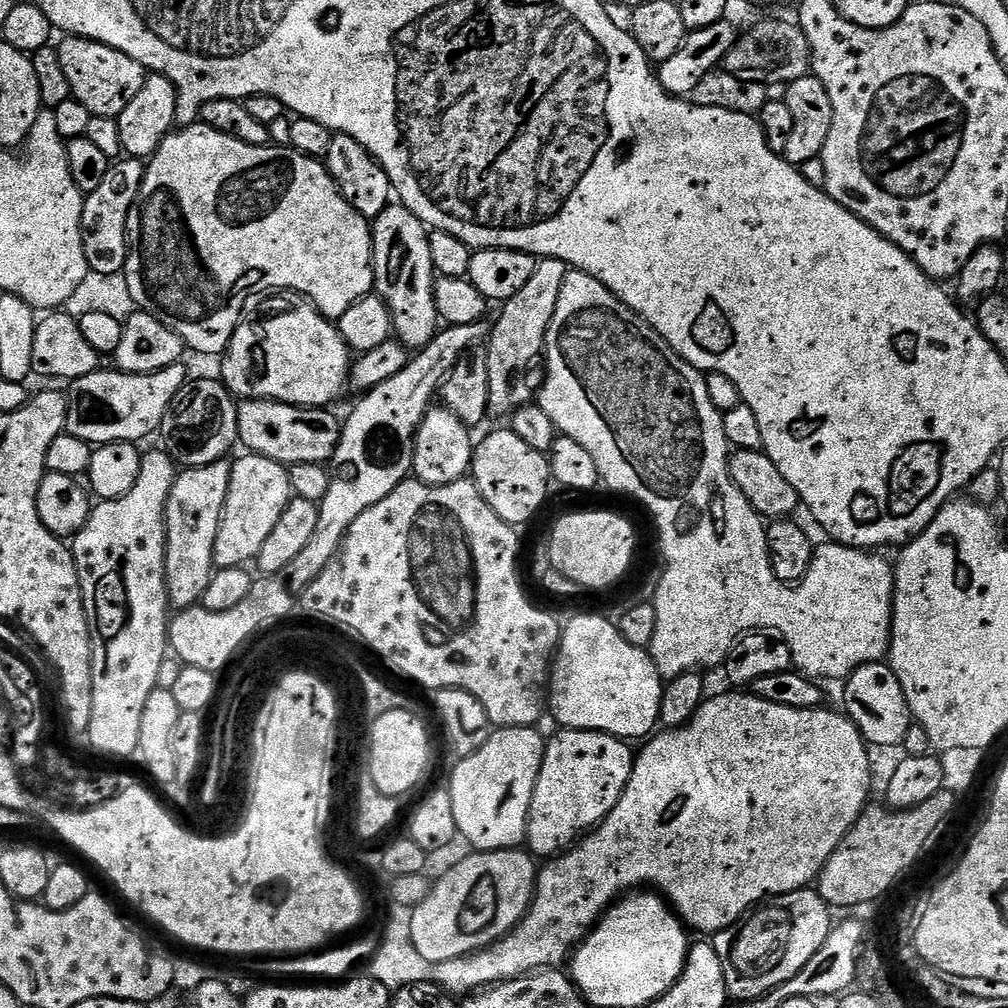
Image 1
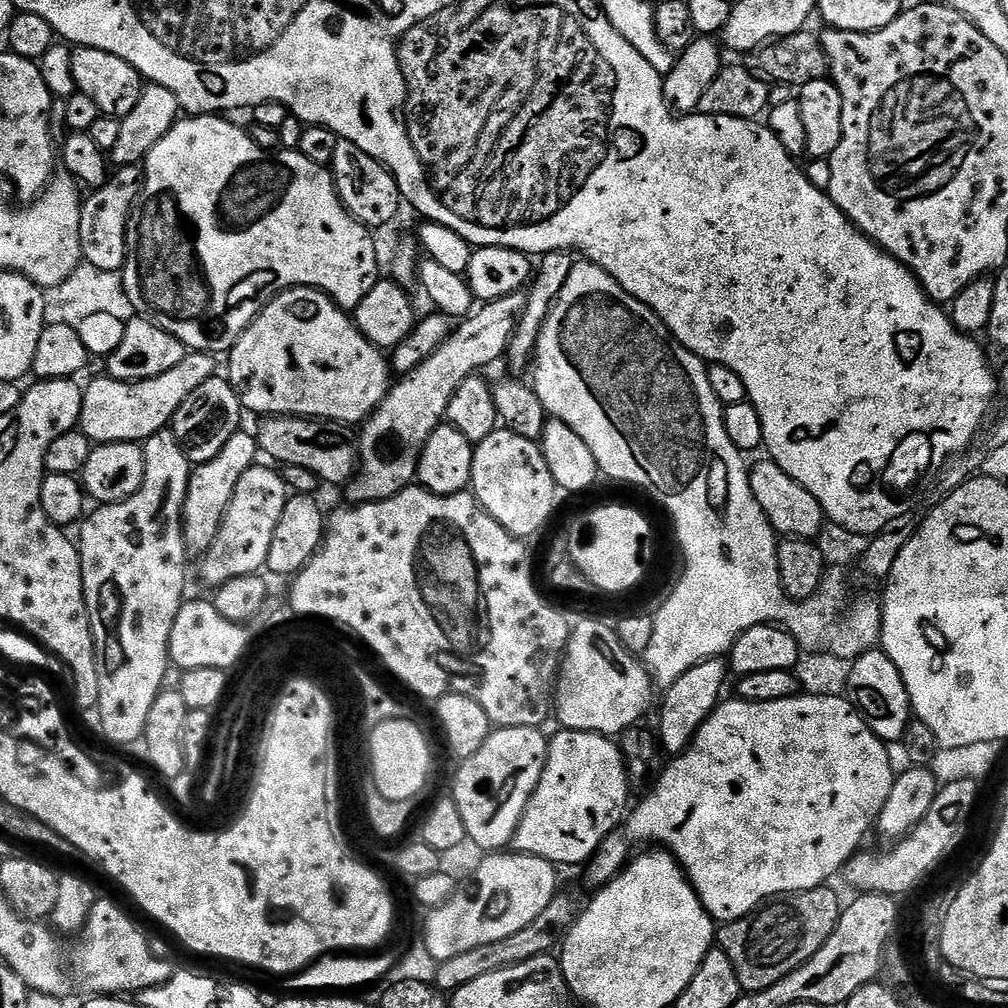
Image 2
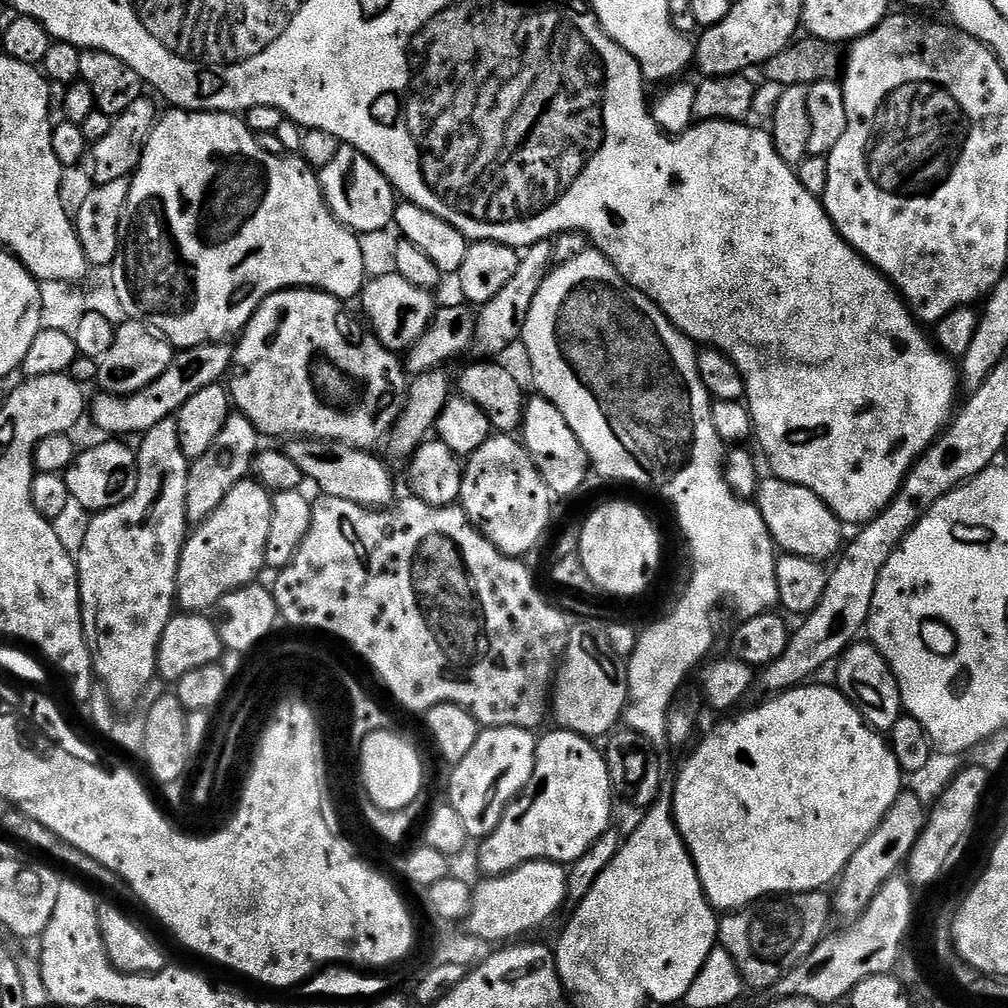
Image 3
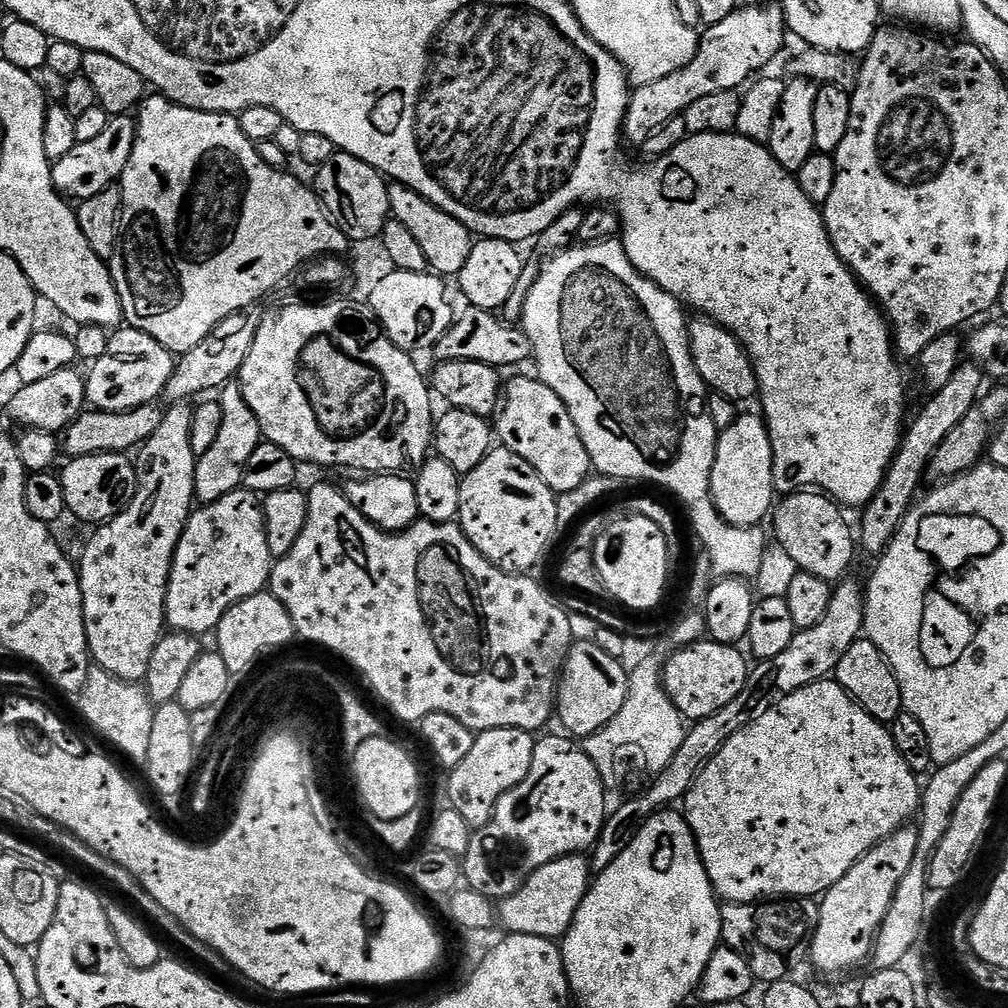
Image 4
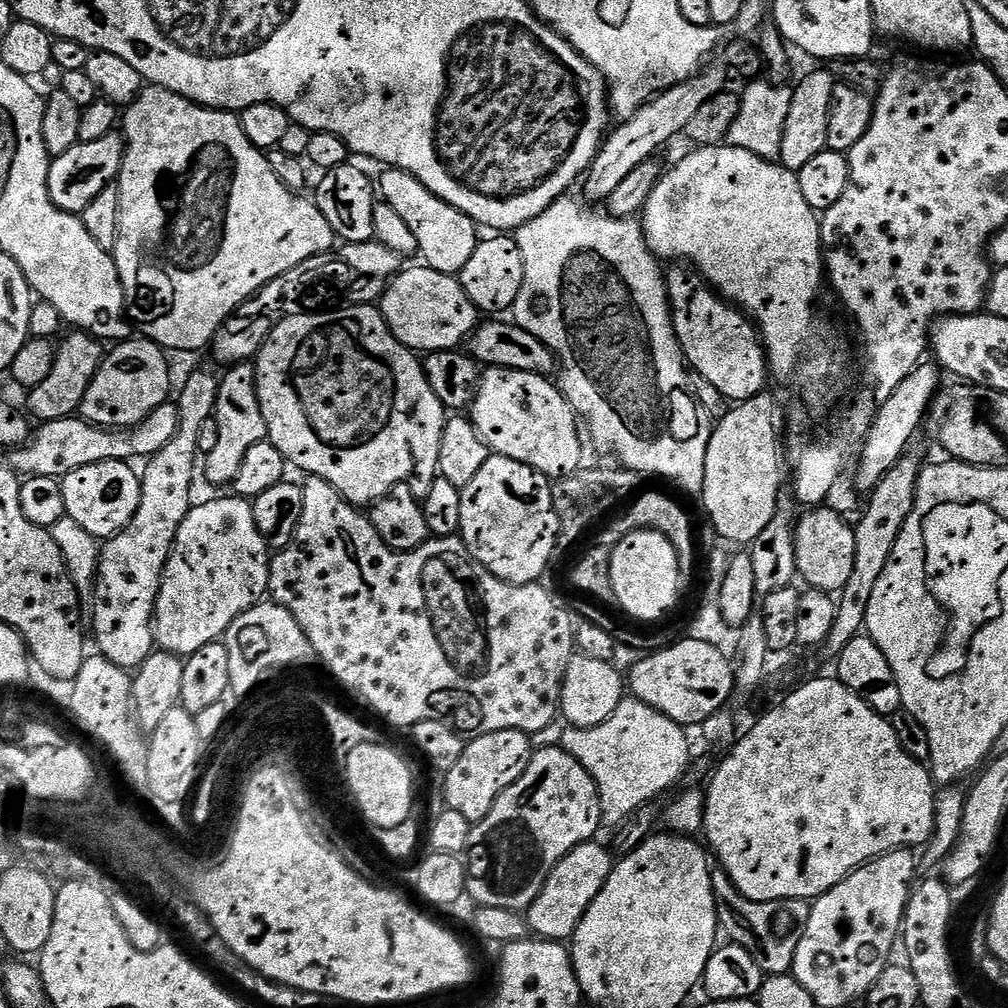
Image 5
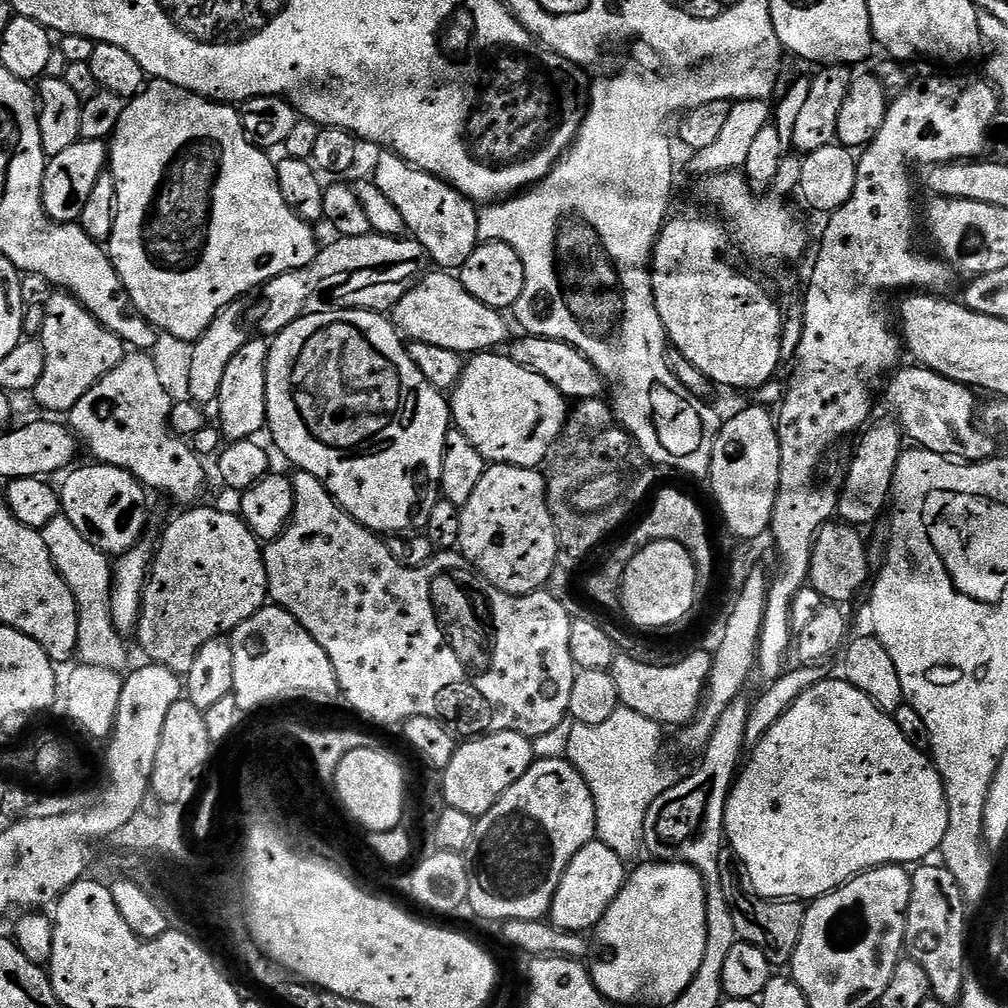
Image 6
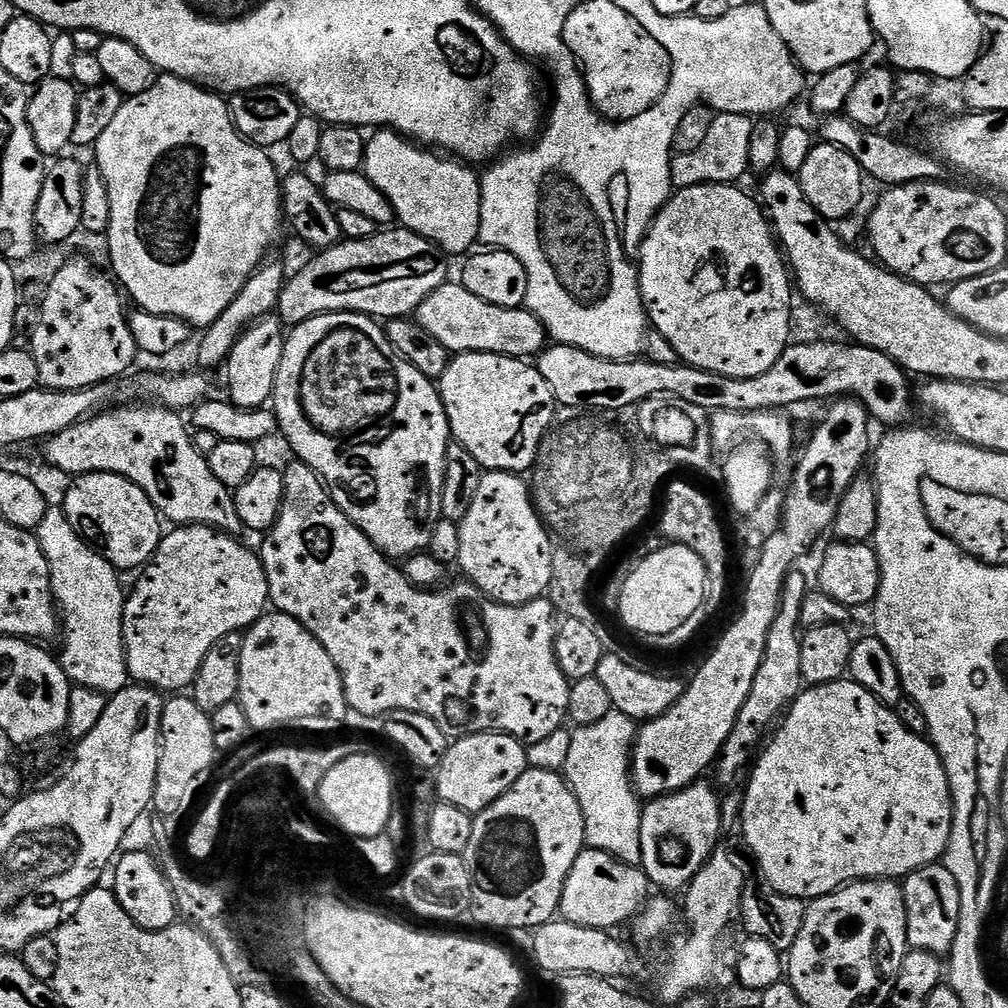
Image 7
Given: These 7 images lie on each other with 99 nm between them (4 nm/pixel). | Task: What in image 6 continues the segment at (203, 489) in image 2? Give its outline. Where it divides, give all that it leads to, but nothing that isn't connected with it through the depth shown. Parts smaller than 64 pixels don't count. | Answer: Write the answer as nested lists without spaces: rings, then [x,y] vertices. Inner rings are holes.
[[[264,338],[253,339],[242,346],[234,358],[230,358],[230,366],[226,366],[226,374],[222,378],[222,390],[218,390],[216,404],[220,408],[218,427],[229,441],[250,440],[259,437],[268,423],[266,414],[266,362],[268,361],[269,341]]]

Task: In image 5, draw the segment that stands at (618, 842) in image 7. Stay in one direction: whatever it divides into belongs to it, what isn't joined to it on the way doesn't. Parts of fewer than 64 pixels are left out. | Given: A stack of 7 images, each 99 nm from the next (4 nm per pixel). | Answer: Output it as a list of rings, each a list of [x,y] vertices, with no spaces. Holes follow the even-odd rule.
[[[635,698],[620,701],[618,710],[593,728],[565,727],[558,740],[559,747],[569,752],[577,762],[591,774],[600,795],[600,814],[605,825],[619,826],[631,818],[636,810],[647,804],[659,801],[659,796],[667,788],[685,779],[690,767],[688,760],[688,736],[681,725],[676,724],[666,714],[646,706],[646,702]]]

